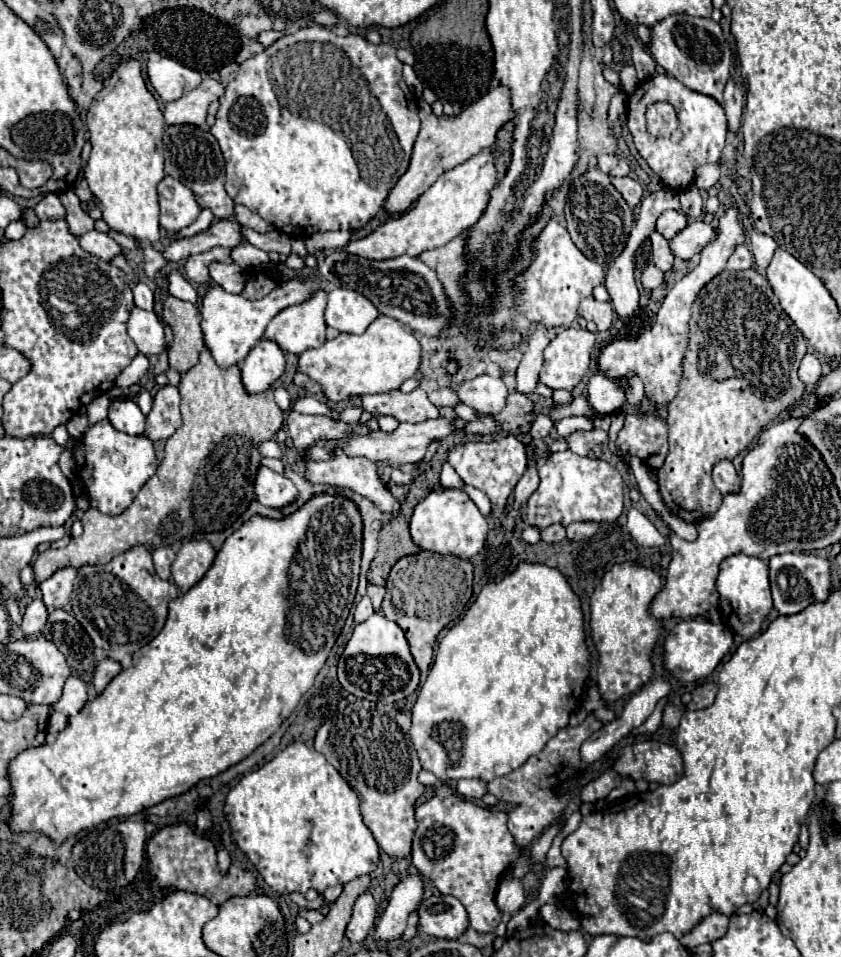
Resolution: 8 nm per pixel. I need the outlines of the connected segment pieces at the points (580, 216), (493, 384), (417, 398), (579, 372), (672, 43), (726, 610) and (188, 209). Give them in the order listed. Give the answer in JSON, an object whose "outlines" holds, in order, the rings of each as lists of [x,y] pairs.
{"outlines":[[[[590,165],[584,175],[570,183],[566,197],[566,227],[574,245],[590,259],[596,259],[608,267],[624,249],[630,229],[634,225],[634,215],[624,197],[610,183],[610,177],[600,171],[598,165]]],[[[480,375],[464,381],[464,385],[456,389],[456,395],[462,403],[478,413],[500,413],[506,403],[508,387],[500,377]]],[[[414,389],[412,393],[388,391],[380,395],[364,395],[360,397],[362,407],[374,415],[390,415],[398,421],[418,423],[424,419],[438,417],[438,409],[428,401],[424,389]]],[[[580,327],[562,329],[544,349],[540,381],[550,389],[572,391],[584,377],[590,363],[594,333]]],[[[672,15],[652,29],[650,51],[656,57],[656,63],[682,85],[696,93],[714,97],[720,105],[724,105],[722,91],[730,77],[732,51],[716,21],[690,15]]],[[[732,555],[722,561],[720,575],[716,581],[718,593],[720,593],[720,613],[724,625],[742,637],[754,635],[760,631],[762,621],[772,609],[772,597],[770,597],[770,583],[768,583],[768,563],[750,557],[750,555]]],[[[164,177],[158,185],[160,197],[160,227],[168,233],[178,233],[180,229],[194,223],[200,215],[200,205],[194,199],[194,193],[172,177]]]]}

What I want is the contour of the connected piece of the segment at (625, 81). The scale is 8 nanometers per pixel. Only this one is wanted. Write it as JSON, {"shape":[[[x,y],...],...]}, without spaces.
{"shape":[[[624,65],[622,71],[620,71],[620,83],[624,87],[624,91],[630,95],[636,91],[636,85],[638,85],[638,77],[636,77],[636,69],[632,65]]]}

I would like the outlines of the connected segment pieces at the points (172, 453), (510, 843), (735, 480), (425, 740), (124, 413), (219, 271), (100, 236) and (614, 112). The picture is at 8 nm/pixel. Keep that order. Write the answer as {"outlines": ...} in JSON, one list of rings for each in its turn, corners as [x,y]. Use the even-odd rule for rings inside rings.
{"outlines":[[[[208,349],[200,353],[200,363],[182,375],[178,389],[182,395],[182,403],[180,403],[182,427],[176,429],[176,433],[166,441],[164,459],[156,475],[142,487],[134,503],[122,515],[110,517],[96,509],[88,509],[82,515],[84,533],[80,537],[72,537],[70,543],[62,549],[42,551],[34,561],[34,573],[38,583],[50,577],[56,569],[62,569],[68,565],[82,567],[86,563],[90,565],[108,563],[112,557],[136,545],[144,545],[146,549],[156,549],[156,547],[172,547],[174,543],[182,543],[190,539],[204,539],[204,535],[208,533],[216,533],[232,527],[234,521],[250,507],[250,503],[256,501],[254,481],[262,465],[262,455],[258,451],[258,445],[264,441],[270,441],[276,435],[276,431],[282,427],[282,421],[280,421],[282,411],[274,403],[272,389],[254,397],[248,395],[240,381],[240,369],[230,367],[222,371],[214,363]]],[[[442,785],[442,787],[438,787],[438,791],[432,799],[428,799],[426,803],[416,807],[416,821],[418,821],[418,827],[414,833],[412,855],[410,855],[412,865],[418,869],[418,873],[426,881],[432,881],[434,887],[442,895],[452,895],[466,907],[472,929],[476,929],[478,933],[494,933],[494,929],[500,923],[500,911],[494,903],[496,889],[498,889],[498,883],[500,883],[504,871],[508,871],[520,855],[520,849],[514,843],[514,839],[506,827],[506,813],[464,801],[454,793],[454,789],[450,785]]],[[[720,461],[720,463],[716,463],[716,467],[712,471],[712,477],[714,477],[716,489],[722,495],[724,493],[732,493],[732,489],[736,489],[736,485],[740,485],[740,475],[734,469],[732,461]]],[[[520,563],[518,569],[500,583],[486,585],[462,621],[450,627],[438,645],[434,665],[412,707],[410,737],[422,769],[432,771],[440,781],[492,781],[508,775],[532,755],[540,753],[540,749],[568,725],[574,707],[570,701],[580,699],[586,677],[588,649],[584,643],[580,599],[558,569]]],[[[114,399],[110,403],[108,421],[118,431],[124,431],[128,435],[142,435],[146,417],[132,399]]],[[[212,263],[210,265],[210,277],[216,285],[220,285],[228,293],[242,293],[246,271],[238,265],[224,265],[224,263]]],[[[96,229],[78,235],[78,243],[84,251],[88,251],[104,261],[110,261],[114,255],[120,253],[120,245],[114,239],[110,239],[106,233],[100,233]]],[[[618,93],[612,103],[610,103],[610,109],[608,109],[608,119],[618,119],[618,115],[626,113],[626,107],[628,107],[628,97],[624,93]]]]}

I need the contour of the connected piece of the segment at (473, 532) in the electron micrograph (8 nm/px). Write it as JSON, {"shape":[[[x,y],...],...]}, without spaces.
{"shape":[[[446,489],[442,493],[430,493],[424,501],[420,501],[410,519],[410,535],[414,543],[422,549],[442,553],[442,555],[456,555],[462,559],[470,559],[478,551],[482,551],[488,535],[488,523],[466,495],[460,489]]]}

